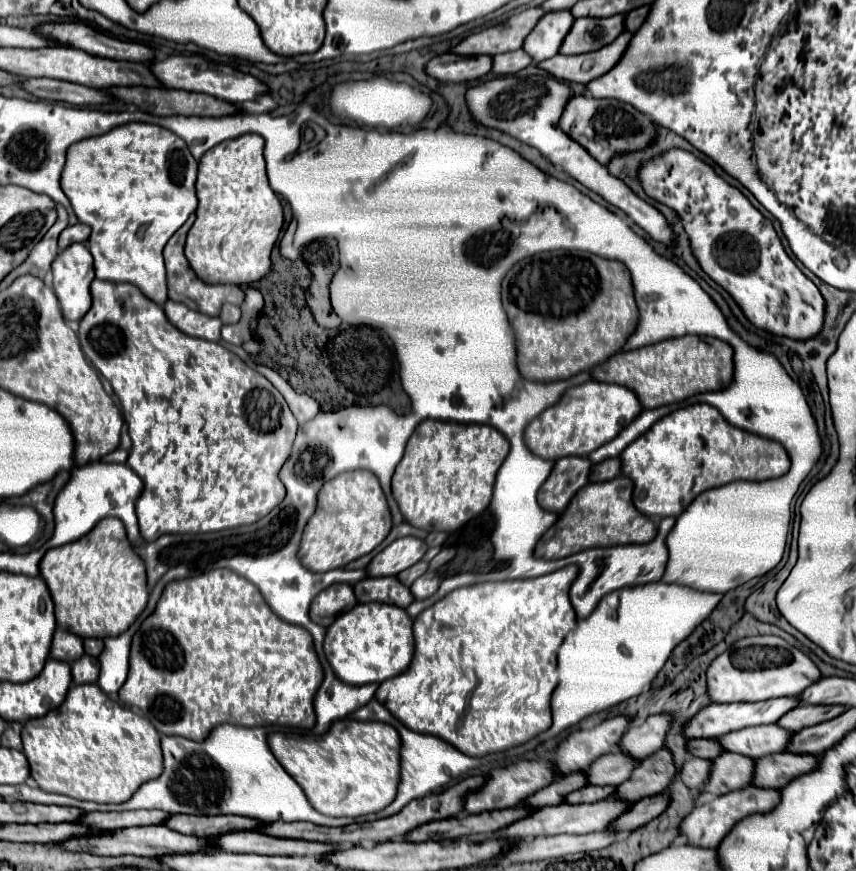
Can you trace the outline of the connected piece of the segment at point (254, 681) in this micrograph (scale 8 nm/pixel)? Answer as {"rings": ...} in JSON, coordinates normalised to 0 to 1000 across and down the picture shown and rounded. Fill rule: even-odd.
{"rings":[[[242,656],[221,665],[202,667],[193,674],[181,704],[165,718],[160,729],[155,731],[153,741],[153,768],[146,786],[139,793],[139,803],[146,809],[158,809],[165,816],[169,816],[169,823],[179,830],[179,835],[190,842],[190,844],[214,844],[223,851],[239,851],[246,837],[261,830],[270,832],[291,832],[291,835],[307,835],[307,832],[340,832],[340,835],[356,835],[363,837],[368,835],[368,814],[366,814],[366,803],[370,798],[370,791],[375,789],[380,777],[380,770],[375,766],[375,759],[368,750],[366,731],[359,727],[359,722],[349,718],[340,718],[331,711],[326,711],[317,697],[310,692],[305,679],[291,669],[289,665],[275,660],[272,656]]]}

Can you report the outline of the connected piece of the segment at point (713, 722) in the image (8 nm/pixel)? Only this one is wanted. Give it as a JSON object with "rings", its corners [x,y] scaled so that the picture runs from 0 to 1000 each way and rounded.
{"rings":[[[912,800],[912,803],[896,803],[896,805],[884,805],[884,807],[849,807],[840,809],[833,807],[814,819],[814,823],[800,835],[800,844],[807,848],[814,846],[842,846],[849,839],[863,839],[868,835],[877,832],[891,832],[891,830],[908,830],[917,819],[931,814],[936,809],[933,800]]]}

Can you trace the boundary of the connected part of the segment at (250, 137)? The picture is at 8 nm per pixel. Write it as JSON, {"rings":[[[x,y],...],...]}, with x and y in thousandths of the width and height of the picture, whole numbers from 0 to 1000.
{"rings":[[[286,153],[282,157],[258,162],[244,171],[232,185],[232,206],[230,206],[230,251],[218,270],[216,293],[232,316],[242,325],[270,325],[270,327],[291,327],[307,320],[317,309],[317,288],[331,261],[331,238],[321,219],[314,215],[307,183],[310,162],[298,153]]]}

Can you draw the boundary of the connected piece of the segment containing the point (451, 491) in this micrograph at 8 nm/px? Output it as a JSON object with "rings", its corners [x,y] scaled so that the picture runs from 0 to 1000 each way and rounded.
{"rings":[[[499,481],[487,488],[482,499],[478,502],[473,522],[459,545],[459,568],[466,577],[473,598],[499,610],[534,610],[557,591],[562,591],[576,568],[578,545],[588,534],[595,520],[595,506],[574,488],[541,488],[529,483],[508,483]]]}

